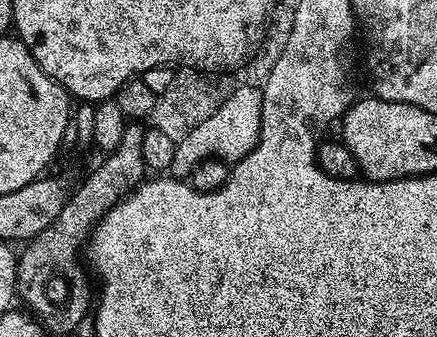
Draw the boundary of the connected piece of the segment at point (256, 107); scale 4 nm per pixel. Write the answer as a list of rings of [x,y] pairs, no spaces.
[[[241,90],[240,94],[233,96],[234,104],[240,102],[248,102],[253,107],[252,110],[234,108],[217,114],[217,117],[205,122],[205,125],[201,126],[196,134],[192,134],[188,142],[185,142],[184,145],[177,145],[175,160],[171,167],[172,173],[177,173],[174,175],[192,175],[194,169],[206,160],[220,160],[226,164],[236,164],[252,153],[257,147],[257,141],[261,138],[261,113],[265,100],[260,100],[253,90]]]

